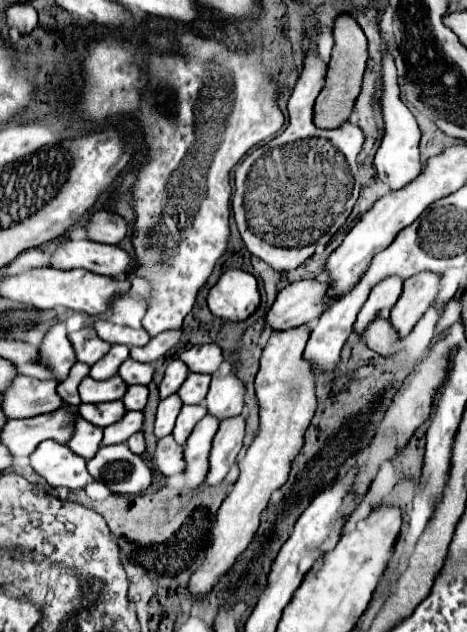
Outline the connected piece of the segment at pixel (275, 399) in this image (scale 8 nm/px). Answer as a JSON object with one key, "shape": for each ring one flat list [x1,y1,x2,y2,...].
{"shape":[[307,325,291,327,285,331,273,331,269,335,267,345,263,347,261,369,255,379,261,431,247,449,245,459,239,461,241,475,217,513,209,553,201,569,197,569,197,573,193,573,189,581,189,591,193,595,209,593,213,585,219,581,219,577,225,575,233,567,235,559,247,549,259,527,261,511,267,507,271,493,287,483,291,461,299,455,303,447,303,435,317,407,313,365,309,365,309,361,303,357,309,333,311,329]]}

